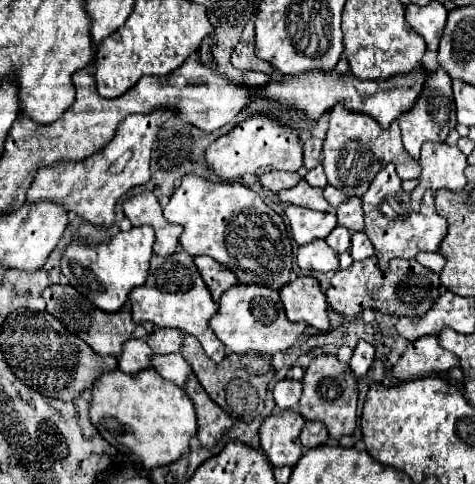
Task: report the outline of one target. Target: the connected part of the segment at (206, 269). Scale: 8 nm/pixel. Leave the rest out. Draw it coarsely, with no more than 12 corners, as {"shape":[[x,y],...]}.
{"shape":[[195,256],[215,302],[239,282],[227,266],[211,256]]}

